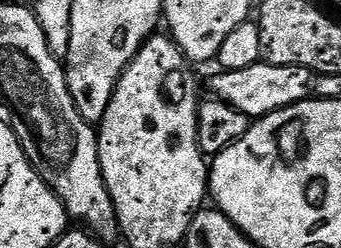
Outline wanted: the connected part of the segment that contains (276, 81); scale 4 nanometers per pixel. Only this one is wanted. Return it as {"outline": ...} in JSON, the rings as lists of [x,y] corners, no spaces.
{"outline":[[[264,60],[256,62],[251,68],[221,70],[209,82],[209,90],[218,102],[225,102],[239,113],[246,114],[250,120],[267,116],[276,110],[294,106],[310,97],[315,86],[313,71],[298,66],[272,66]]]}

